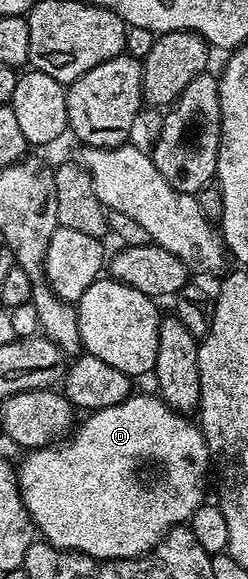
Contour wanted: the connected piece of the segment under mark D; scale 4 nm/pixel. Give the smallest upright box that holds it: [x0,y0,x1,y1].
[18,393,211,561]

